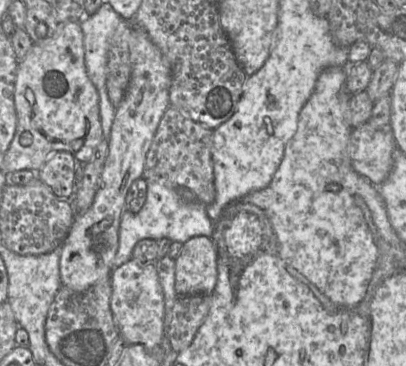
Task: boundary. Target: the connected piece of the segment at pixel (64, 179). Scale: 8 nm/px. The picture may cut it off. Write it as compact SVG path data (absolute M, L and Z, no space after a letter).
M58 151L37 171L37 178L50 187L57 197L68 198L74 193L76 162L80 161L70 153Z

